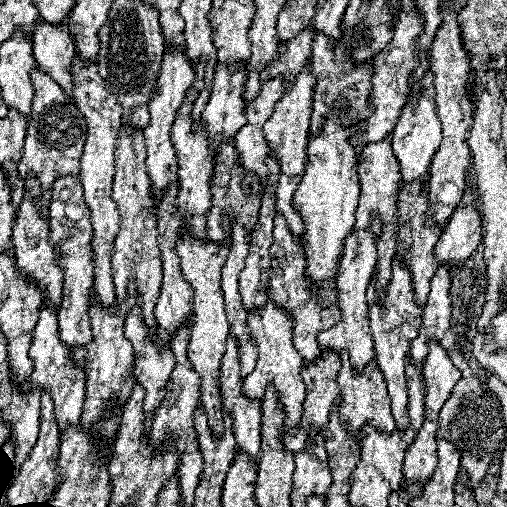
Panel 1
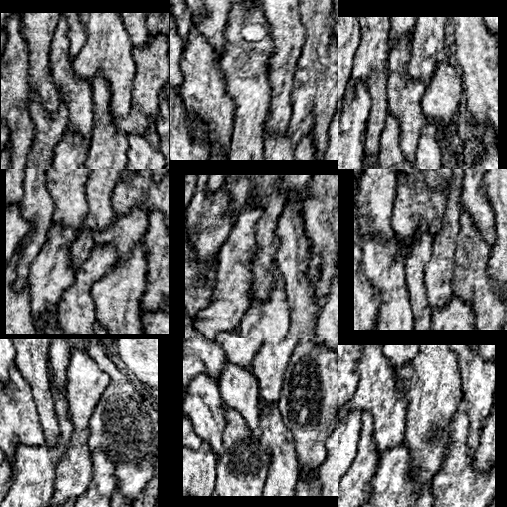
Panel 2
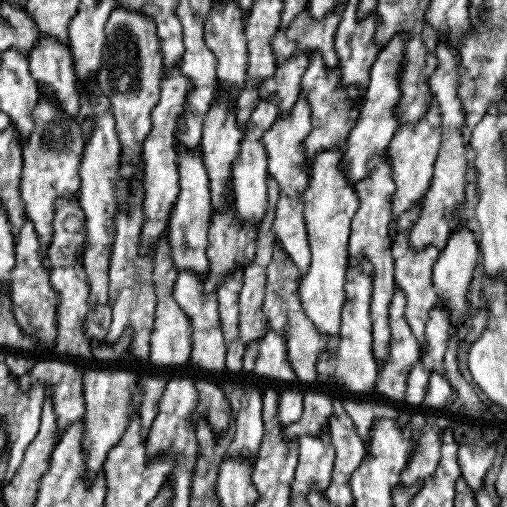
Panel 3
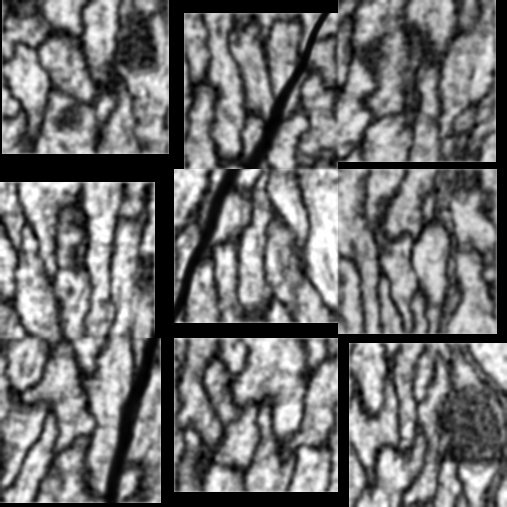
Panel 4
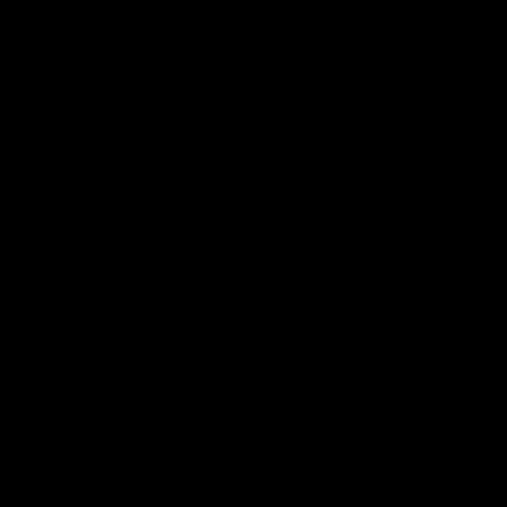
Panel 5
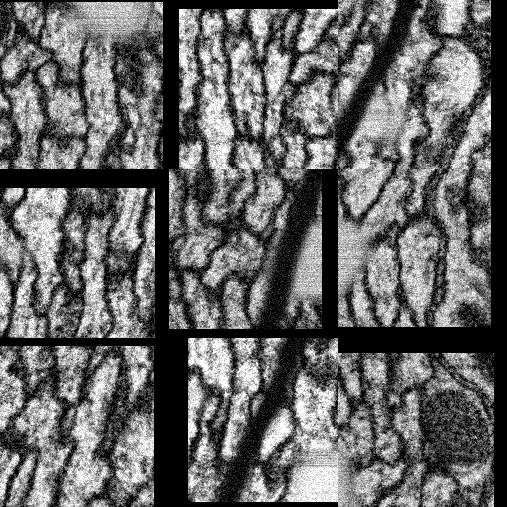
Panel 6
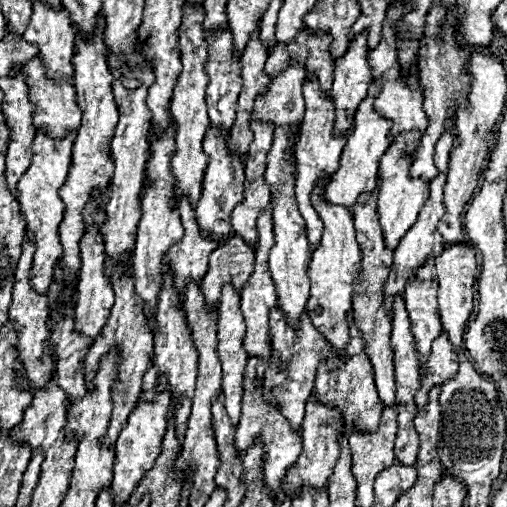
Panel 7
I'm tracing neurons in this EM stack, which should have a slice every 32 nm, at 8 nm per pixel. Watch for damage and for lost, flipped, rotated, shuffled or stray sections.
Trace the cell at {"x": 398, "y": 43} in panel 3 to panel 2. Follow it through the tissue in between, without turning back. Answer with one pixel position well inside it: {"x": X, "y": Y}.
{"x": 235, "y": 272}

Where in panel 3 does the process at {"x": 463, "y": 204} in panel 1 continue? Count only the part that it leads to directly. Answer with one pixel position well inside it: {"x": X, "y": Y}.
{"x": 452, "y": 272}

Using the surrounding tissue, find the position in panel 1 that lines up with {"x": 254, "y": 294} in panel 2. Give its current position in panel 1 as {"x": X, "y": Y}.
{"x": 406, "y": 105}

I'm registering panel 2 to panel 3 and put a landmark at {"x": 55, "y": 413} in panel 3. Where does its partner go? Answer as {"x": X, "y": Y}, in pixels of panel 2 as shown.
{"x": 373, "y": 444}

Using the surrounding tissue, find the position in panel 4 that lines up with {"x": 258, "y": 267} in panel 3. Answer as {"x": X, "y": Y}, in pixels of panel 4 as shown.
{"x": 256, "y": 227}

